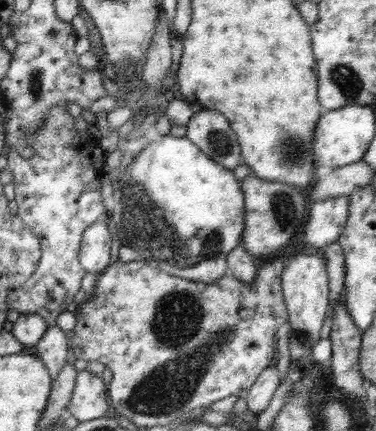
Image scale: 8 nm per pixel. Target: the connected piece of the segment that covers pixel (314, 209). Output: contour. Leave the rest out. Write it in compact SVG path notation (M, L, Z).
M333 197L309 204L309 215L301 232L303 245L325 247L335 243L349 219L350 198Z

